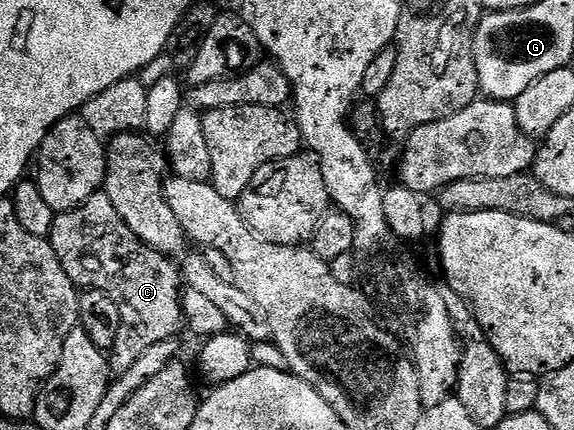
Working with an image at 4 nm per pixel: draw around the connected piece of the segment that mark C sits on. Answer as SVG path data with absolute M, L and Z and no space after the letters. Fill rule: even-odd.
M105 191L87 198L78 208L56 213L47 239L63 270L67 270L67 278L71 278L78 289L103 290L103 294L115 298L121 325L111 353L111 364L118 373L129 369L135 358L155 346L155 342L182 335L181 328L183 332L185 324L181 309L183 276L178 265L176 268L170 257L137 237L135 230L123 222Z

